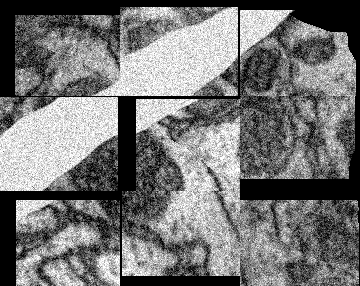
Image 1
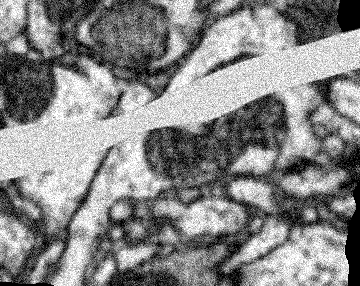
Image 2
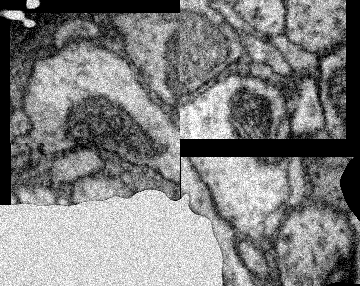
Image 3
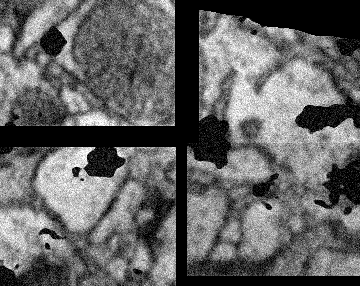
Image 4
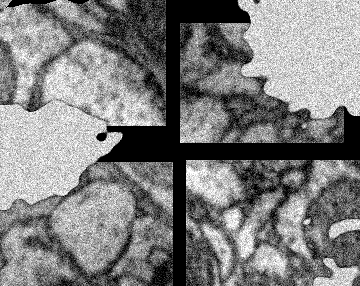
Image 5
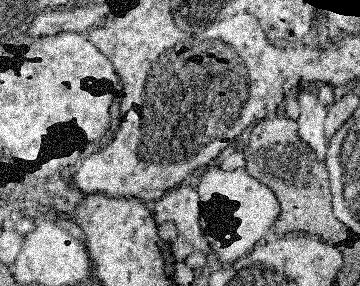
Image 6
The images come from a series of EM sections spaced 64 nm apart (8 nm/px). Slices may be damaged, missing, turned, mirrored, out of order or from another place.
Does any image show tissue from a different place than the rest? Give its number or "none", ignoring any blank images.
none

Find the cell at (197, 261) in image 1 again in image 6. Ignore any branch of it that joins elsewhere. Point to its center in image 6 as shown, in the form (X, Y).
(167, 232)

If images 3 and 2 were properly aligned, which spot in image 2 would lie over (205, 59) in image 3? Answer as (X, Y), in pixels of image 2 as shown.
(111, 44)

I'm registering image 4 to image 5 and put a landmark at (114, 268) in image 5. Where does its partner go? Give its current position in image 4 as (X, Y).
(102, 228)

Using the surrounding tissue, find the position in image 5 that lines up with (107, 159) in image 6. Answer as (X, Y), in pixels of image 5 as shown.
(221, 54)

